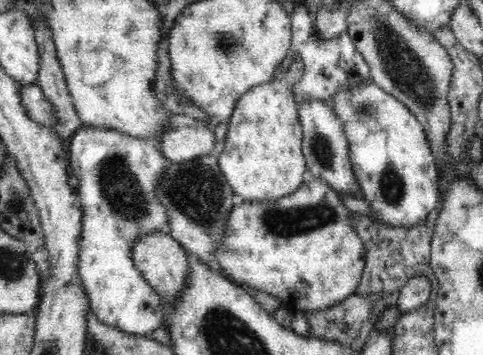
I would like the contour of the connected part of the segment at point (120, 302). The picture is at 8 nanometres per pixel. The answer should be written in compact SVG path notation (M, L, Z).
M82 126L73 135L68 148L69 173L79 179L78 200L82 203L82 232L78 240L78 277L82 281L82 289L90 299L90 310L100 322L116 327L128 334L150 334L152 330L162 327L161 296L154 287L142 277L136 269L132 250L137 238L150 232L168 232L170 217L166 207L160 204L156 195L158 182L166 172L170 160L164 156L157 144L118 133L106 127Z

